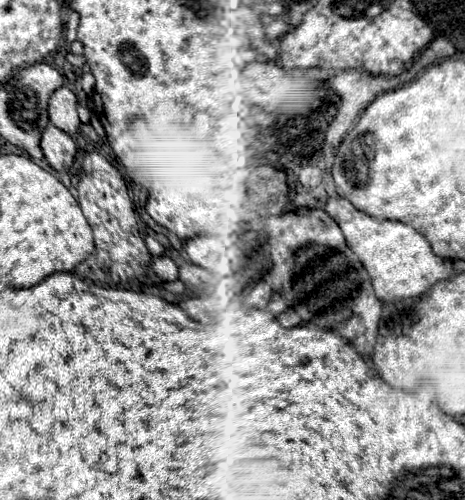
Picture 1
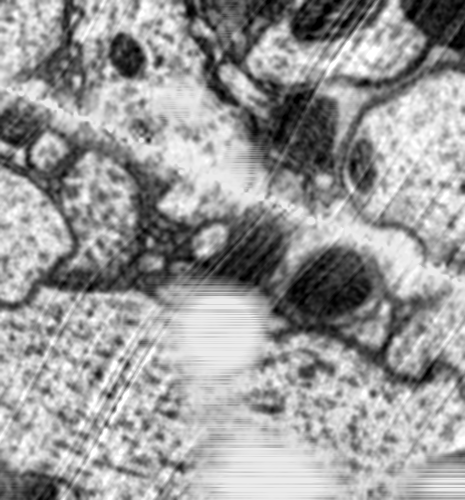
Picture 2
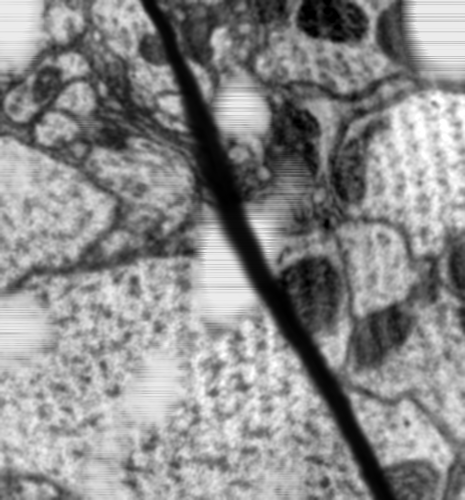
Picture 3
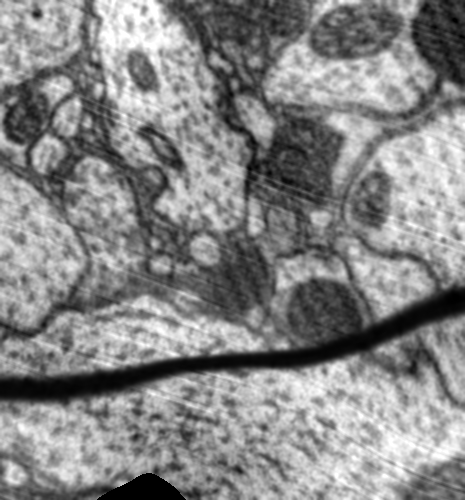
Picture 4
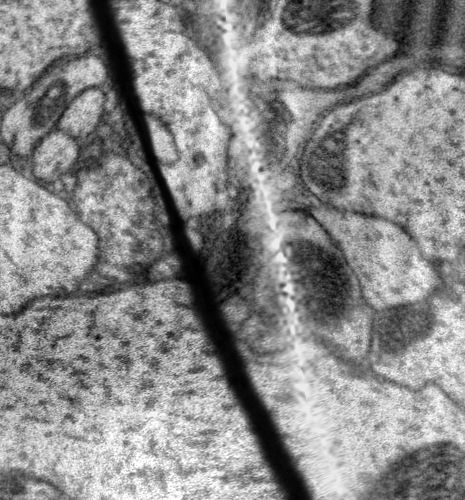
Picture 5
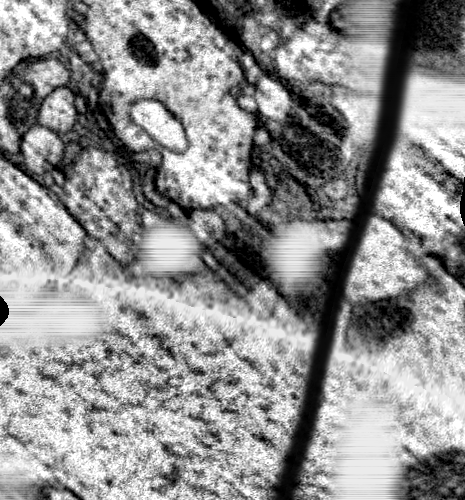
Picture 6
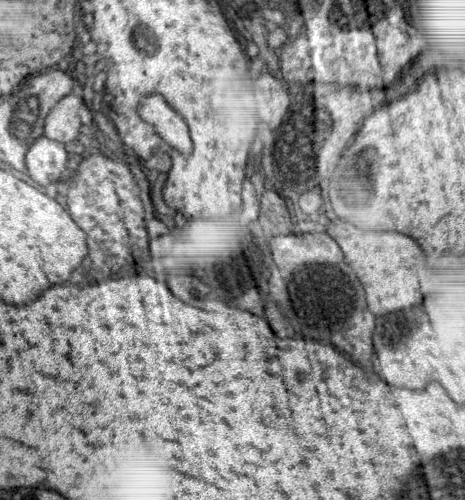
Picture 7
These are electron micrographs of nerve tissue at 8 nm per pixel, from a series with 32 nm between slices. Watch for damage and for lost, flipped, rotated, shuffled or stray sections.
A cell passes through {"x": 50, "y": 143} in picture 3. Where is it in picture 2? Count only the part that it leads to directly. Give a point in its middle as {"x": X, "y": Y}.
{"x": 48, "y": 151}

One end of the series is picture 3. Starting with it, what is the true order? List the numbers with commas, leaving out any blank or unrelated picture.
3, 5, 6, 7, 1, 4, 2

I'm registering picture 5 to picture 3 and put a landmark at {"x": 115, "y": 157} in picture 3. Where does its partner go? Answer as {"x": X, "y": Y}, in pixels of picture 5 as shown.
{"x": 95, "y": 186}

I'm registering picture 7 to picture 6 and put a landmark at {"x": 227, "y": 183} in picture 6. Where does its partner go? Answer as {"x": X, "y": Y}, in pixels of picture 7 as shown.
{"x": 225, "y": 194}

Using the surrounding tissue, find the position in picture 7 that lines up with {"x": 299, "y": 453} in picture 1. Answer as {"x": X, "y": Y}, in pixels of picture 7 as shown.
{"x": 301, "y": 480}

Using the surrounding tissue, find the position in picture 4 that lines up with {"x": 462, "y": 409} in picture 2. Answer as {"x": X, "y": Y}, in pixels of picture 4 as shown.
{"x": 451, "y": 410}

